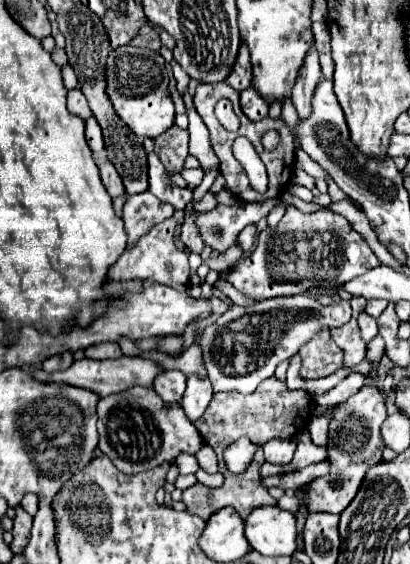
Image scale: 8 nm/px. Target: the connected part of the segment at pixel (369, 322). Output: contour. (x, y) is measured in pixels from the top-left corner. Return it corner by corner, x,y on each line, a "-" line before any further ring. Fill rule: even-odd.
362,312
362,314
358,316
358,326
360,326
360,330
362,330
362,338
364,338
364,342
370,342
370,340
378,334
376,318
368,316
366,312

